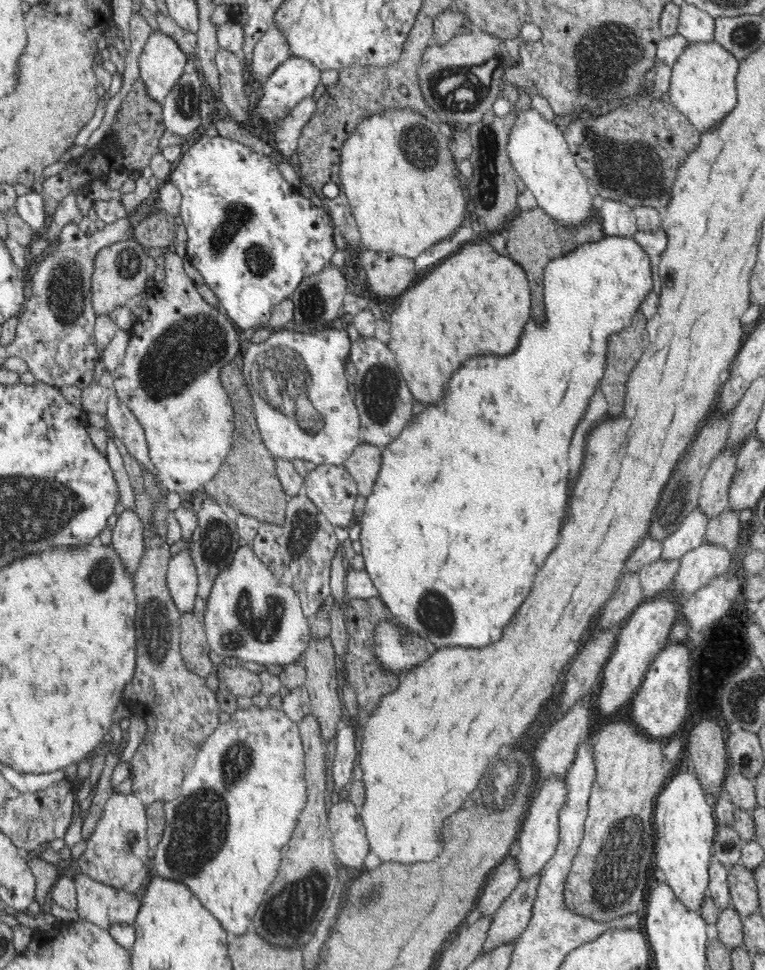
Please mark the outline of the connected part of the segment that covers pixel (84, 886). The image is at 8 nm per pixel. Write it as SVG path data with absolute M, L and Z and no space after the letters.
M78 868L74 880L77 894L77 907L75 910L80 919L91 922L107 931L110 924L129 924L133 926L136 914L140 910L140 898L136 898L134 894L129 892L98 883L98 881L82 875Z

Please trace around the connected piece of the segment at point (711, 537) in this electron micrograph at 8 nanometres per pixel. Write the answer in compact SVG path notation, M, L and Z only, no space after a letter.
M728 508L710 519L702 542L724 545L728 551L733 552L738 546L740 530L742 530L740 513Z

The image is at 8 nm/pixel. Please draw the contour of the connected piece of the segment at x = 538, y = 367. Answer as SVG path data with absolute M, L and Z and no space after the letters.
M606 234L600 238L600 240L596 240L596 242L586 242L586 244L580 244L580 246L576 246L574 250L570 250L568 254L564 254L564 256L560 256L560 258L554 258L554 260L550 260L546 266L544 266L543 271L543 299L544 299L544 323L540 325L540 323L536 323L536 321L531 317L528 318L528 323L525 327L525 332L522 334L519 346L515 349L514 354L507 355L504 357L494 357L494 355L481 355L476 359L467 359L465 364L455 371L453 378L446 382L447 390L445 391L445 396L443 397L442 401L439 401L436 405L432 407L425 407L422 410L422 413L416 415L415 417L411 417L408 422L406 422L406 426L404 426L404 430L398 434L398 438L394 440L394 442L390 442L390 444L386 444L384 447L381 448L382 453L382 469L381 472L378 474L376 483L372 486L372 494L367 496L366 503L365 503L365 511L363 512L363 516L361 519L361 532L359 535L360 544L362 546L361 554L363 555L363 559L365 562L365 570L369 574L369 577L372 579L374 586L378 589L379 597L384 602L384 604L390 610L390 614L394 615L396 620L400 621L400 624L404 625L405 628L409 628L411 632L415 632L419 636L419 638L424 638L435 646L436 649L438 648L446 648L448 646L461 646L462 648L484 648L484 646L488 646L488 644L494 644L494 642L498 642L500 640L500 636L502 636L502 630L504 630L504 626L506 623L513 620L513 617L517 614L518 608L520 608L520 604L526 600L526 596L528 596L530 590L532 590L532 586L534 586L534 576L536 576L536 572L540 570L542 564L546 558L551 554L554 550L554 547L559 543L561 539L561 530L563 522L565 521L565 514L567 513L567 506L569 504L570 498L570 488L569 483L570 480L568 476L570 476L570 468L568 467L568 457L569 457L569 446L572 442L572 437L574 434L575 426L577 422L581 419L581 416L584 412L586 412L586 406L588 406L588 400L590 400L590 396L599 389L599 382L605 372L606 367L606 359L607 359L607 347L608 347L608 337L611 334L618 333L622 330L629 330L631 328L632 319L634 316L637 316L637 312L640 308L640 304L642 304L642 300L648 296L648 292L652 290L652 265L650 262L653 258L642 249L642 245L638 243L638 241L634 240L634 238L624 238L623 236L607 236Z

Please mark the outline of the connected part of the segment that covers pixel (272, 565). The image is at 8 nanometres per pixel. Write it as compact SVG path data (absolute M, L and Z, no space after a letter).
M302 492L287 498L285 522L276 536L264 536L262 532L253 539L253 551L274 576L298 595L303 614L309 620L331 596L330 572L336 548L341 545L334 533L334 526L317 506Z

